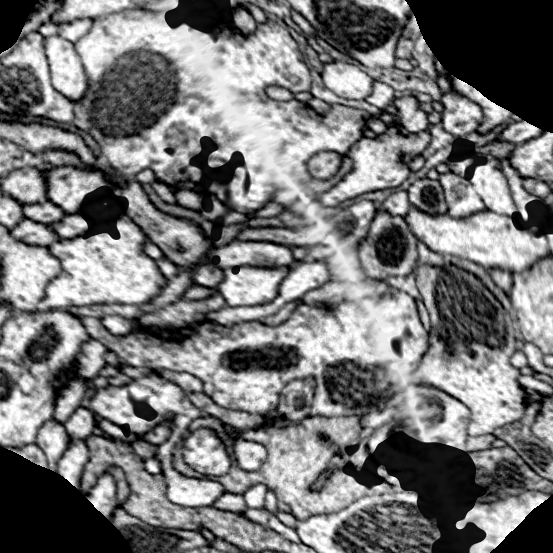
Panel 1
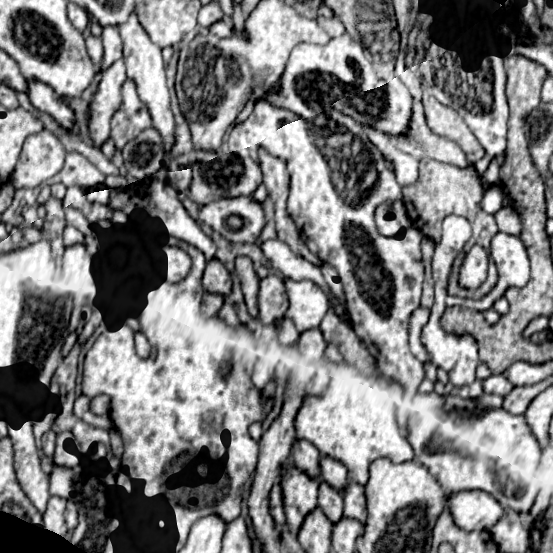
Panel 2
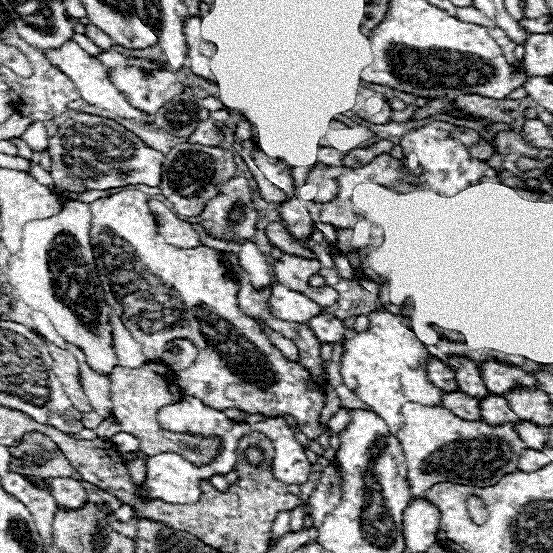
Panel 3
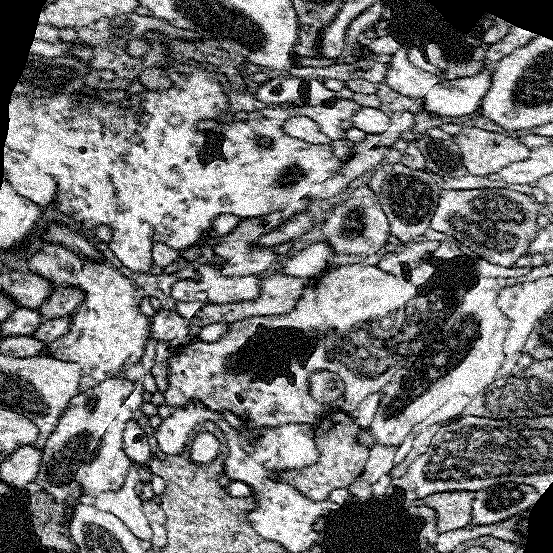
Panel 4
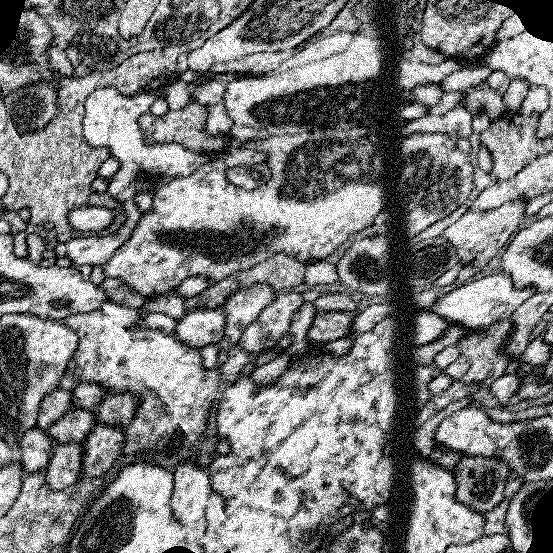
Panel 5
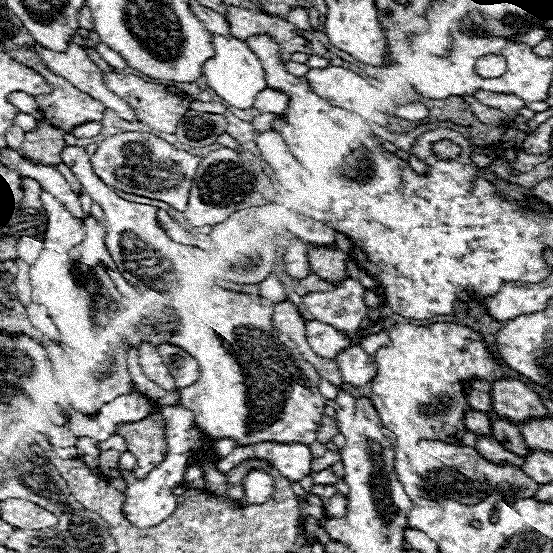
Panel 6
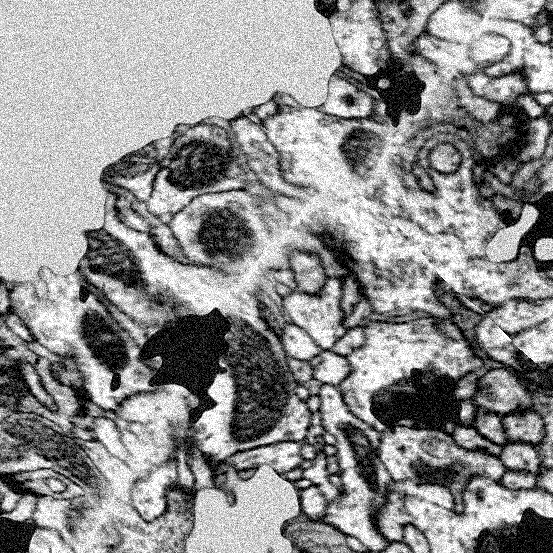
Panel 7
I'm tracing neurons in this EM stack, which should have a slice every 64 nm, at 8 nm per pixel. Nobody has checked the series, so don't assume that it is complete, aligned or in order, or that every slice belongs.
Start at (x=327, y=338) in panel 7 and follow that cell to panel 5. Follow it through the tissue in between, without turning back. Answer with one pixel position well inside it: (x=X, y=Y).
(x=268, y=329)

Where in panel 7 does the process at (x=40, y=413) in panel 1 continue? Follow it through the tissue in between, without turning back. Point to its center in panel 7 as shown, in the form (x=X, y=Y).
(x=366, y=482)

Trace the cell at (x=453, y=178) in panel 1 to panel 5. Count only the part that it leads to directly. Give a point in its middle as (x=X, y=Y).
(x=479, y=234)

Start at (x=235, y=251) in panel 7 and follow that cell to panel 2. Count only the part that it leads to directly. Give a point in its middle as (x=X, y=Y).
(x=241, y=220)

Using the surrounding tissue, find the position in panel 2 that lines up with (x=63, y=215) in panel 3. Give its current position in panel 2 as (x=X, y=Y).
(x=279, y=74)

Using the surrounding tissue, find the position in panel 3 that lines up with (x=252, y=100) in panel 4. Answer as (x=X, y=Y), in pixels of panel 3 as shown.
(x=389, y=126)

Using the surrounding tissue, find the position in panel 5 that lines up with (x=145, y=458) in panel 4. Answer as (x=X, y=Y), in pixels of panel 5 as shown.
(x=31, y=232)

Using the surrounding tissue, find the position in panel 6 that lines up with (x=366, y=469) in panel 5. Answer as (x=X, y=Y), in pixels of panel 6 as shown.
(x=443, y=180)

